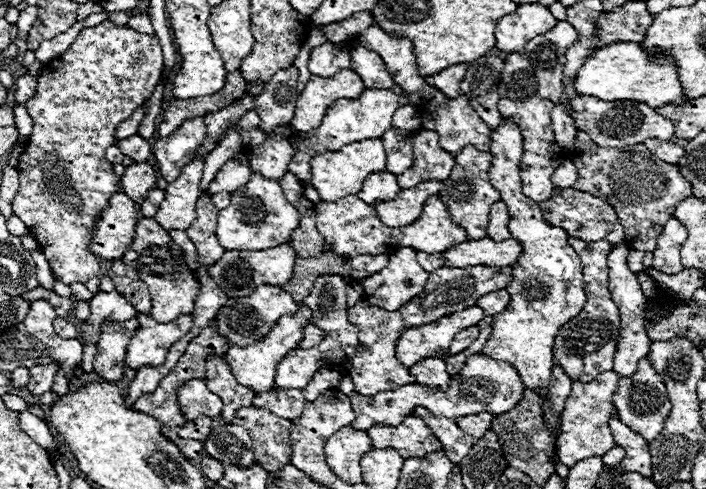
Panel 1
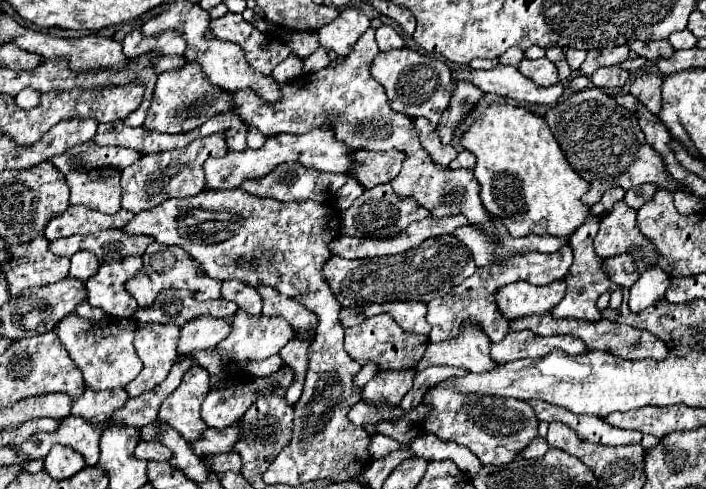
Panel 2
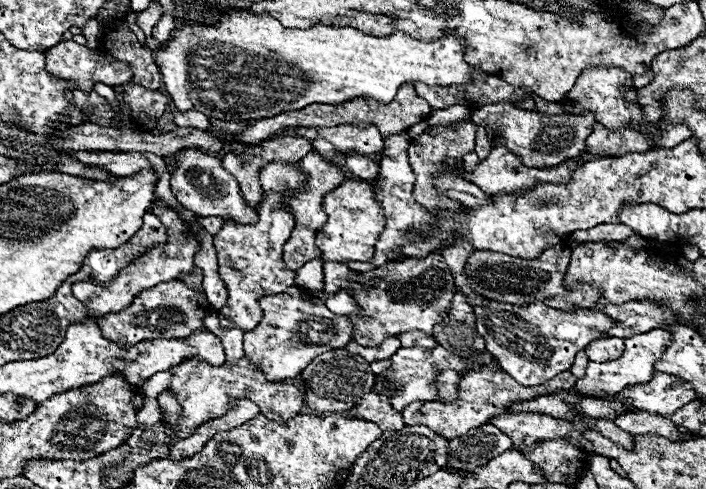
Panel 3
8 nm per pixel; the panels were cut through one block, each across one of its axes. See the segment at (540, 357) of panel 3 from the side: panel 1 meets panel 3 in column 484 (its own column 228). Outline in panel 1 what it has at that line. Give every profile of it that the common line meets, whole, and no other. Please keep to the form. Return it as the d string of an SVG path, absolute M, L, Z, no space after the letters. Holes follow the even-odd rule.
M262 284L260 288L256 288L250 296L246 298L234 298L230 300L230 304L222 306L218 310L216 320L216 330L232 344L232 346L250 346L258 340L262 340L272 326L276 324L276 320L284 314L294 314L298 310L298 304L292 300L292 296L288 292L284 292L280 286L270 286L270 284Z

